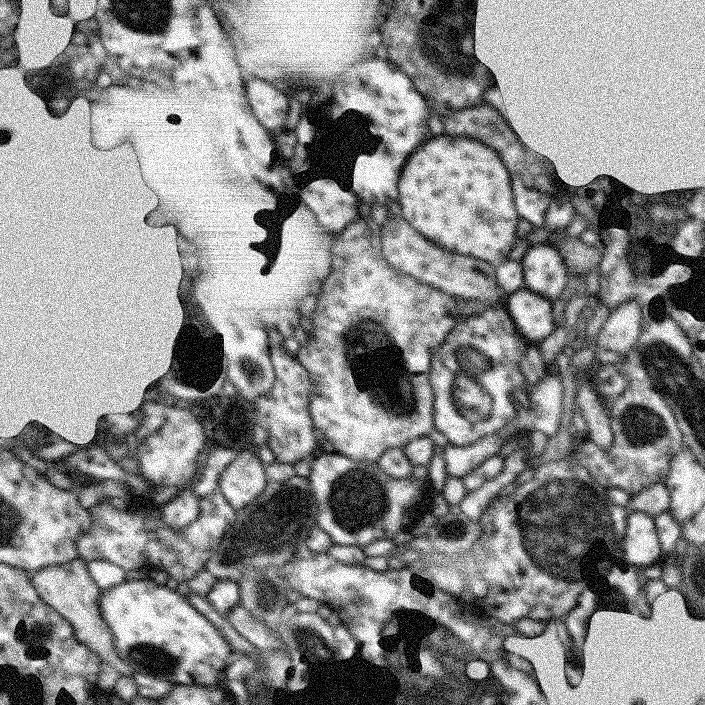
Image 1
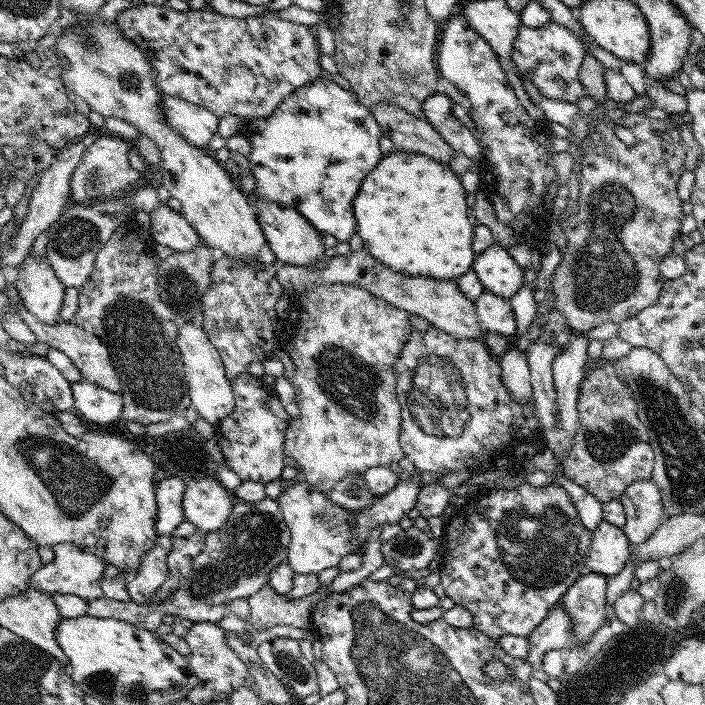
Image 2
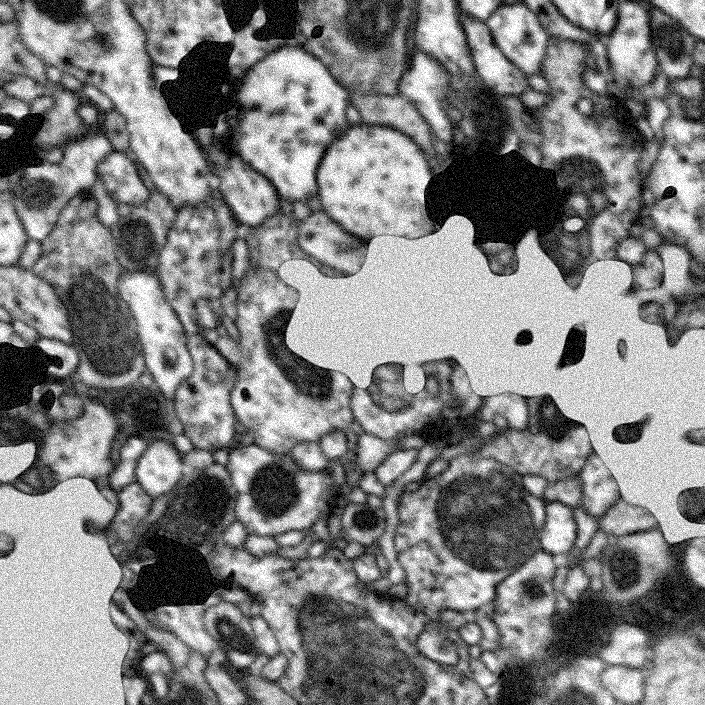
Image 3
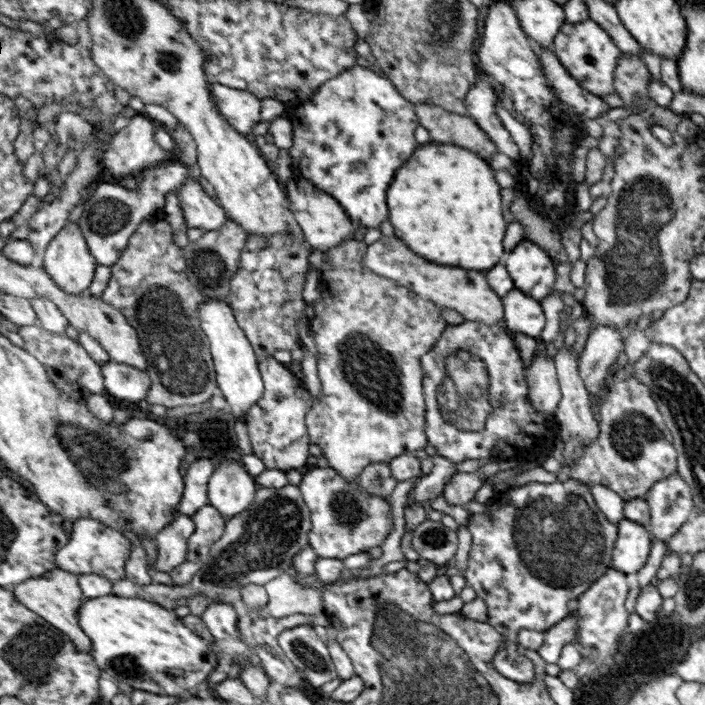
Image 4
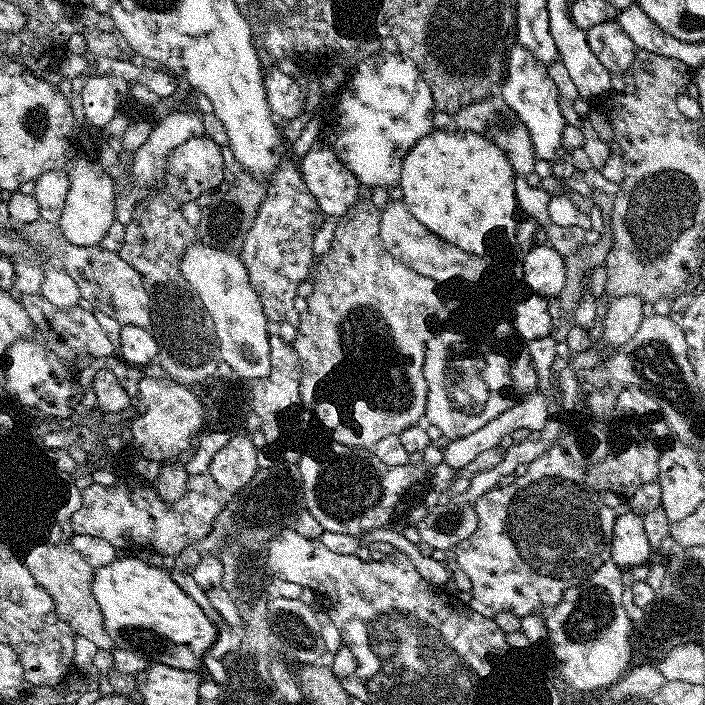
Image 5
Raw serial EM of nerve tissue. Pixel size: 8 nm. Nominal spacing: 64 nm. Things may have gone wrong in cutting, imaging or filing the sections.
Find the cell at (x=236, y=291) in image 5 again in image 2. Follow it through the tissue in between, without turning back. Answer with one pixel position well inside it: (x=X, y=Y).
(x=210, y=395)

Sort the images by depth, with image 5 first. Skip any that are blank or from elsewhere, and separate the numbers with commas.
5, 1, 3, 4, 2

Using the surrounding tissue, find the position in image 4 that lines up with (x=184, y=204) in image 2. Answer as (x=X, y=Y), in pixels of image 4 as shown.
(x=217, y=188)

